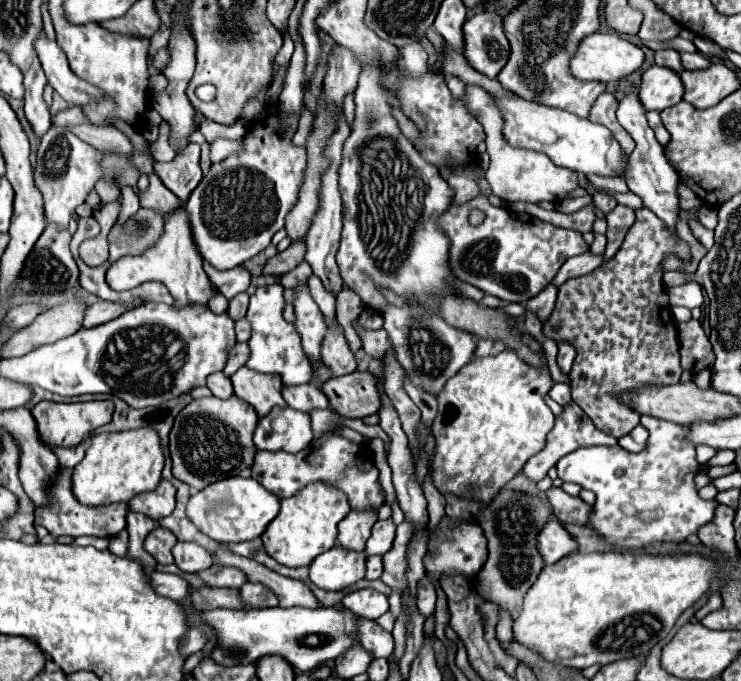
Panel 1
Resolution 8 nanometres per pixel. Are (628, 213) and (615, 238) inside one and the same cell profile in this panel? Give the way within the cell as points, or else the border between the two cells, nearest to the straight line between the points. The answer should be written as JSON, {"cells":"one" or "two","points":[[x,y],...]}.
{"cells":"one","points":[[623,226]]}

